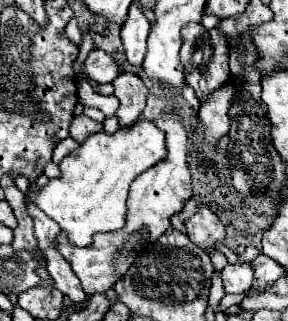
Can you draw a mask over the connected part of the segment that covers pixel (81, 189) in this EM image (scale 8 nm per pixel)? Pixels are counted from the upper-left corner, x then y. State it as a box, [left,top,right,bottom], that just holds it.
[36,117,166,247]

